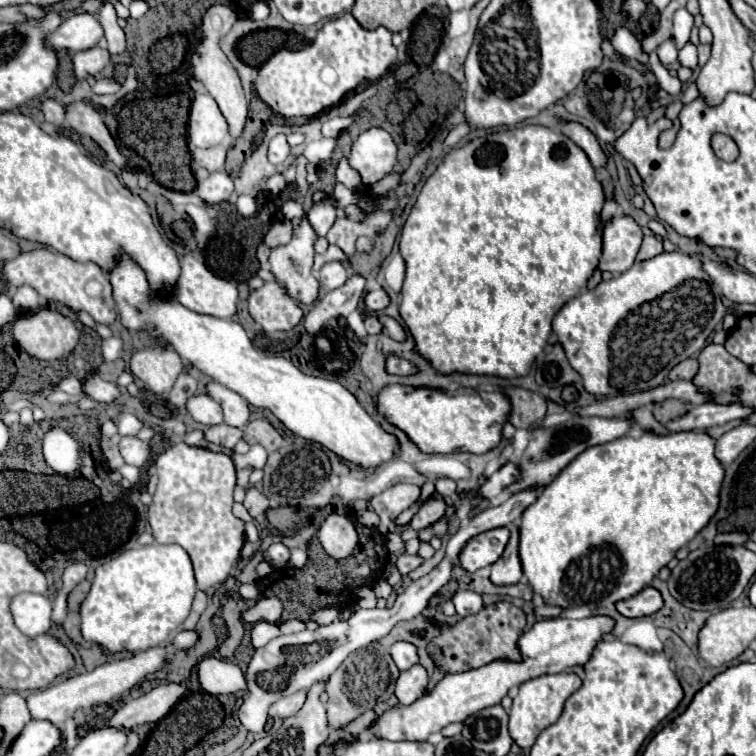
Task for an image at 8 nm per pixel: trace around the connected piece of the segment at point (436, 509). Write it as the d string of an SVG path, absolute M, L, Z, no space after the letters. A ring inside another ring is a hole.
M432 495L432 497L428 497L424 501L424 505L420 507L420 511L412 517L410 525L414 529L422 529L426 525L432 525L434 521L438 521L444 515L444 509L446 509L444 499L436 499L436 495Z

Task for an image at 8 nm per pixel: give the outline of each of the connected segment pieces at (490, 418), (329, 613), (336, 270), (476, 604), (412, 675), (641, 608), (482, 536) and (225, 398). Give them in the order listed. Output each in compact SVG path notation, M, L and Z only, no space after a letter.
M388 385L378 395L378 411L396 427L400 427L424 453L456 453L456 451L470 451L470 453L486 453L494 449L502 439L502 427L510 415L510 401L502 391L484 391L484 399L480 391L474 389L458 389L458 395L448 395L440 389L426 389L426 387L406 387L406 385Z
M326 605L326 607L322 607L322 609L316 609L310 619L312 619L314 623L318 623L318 625L328 625L328 623L332 623L334 619L338 619L338 615L340 615L340 609L336 609L334 605Z
M328 261L320 267L318 271L318 281L326 287L326 289L338 289L346 283L348 279L348 273L346 273L346 267L338 261Z
M456 591L456 595L452 597L452 603L454 603L456 613L458 613L460 617L478 613L478 611L484 607L482 595L478 595L478 593L474 593L474 591Z
M416 663L416 665L412 665L412 669L400 673L400 677L396 681L396 697L402 705L410 705L418 697L424 695L426 685L428 685L426 669Z
M646 587L640 593L636 593L634 597L616 603L618 611L624 617L646 617L646 615L654 615L656 611L662 609L662 605L664 605L662 595L654 587Z
M506 527L478 533L460 551L460 557L458 557L460 567L464 567L466 571L472 573L486 565L492 565L502 555L502 551L508 543L508 537L510 537L510 531Z
M210 381L206 385L206 393L220 403L222 413L224 413L224 421L228 425L244 427L248 423L250 409L248 409L248 403L244 401L244 397L240 397L238 393L232 393L230 389L226 389L224 385L220 385L216 381Z

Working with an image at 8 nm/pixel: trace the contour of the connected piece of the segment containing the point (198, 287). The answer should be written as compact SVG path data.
M184 255L180 259L180 277L172 287L172 297L176 301L180 301L184 307L196 311L196 313L206 313L206 315L214 315L214 317L222 317L228 319L236 313L236 301L238 301L238 289L232 281L220 279L214 273L210 273L204 263L196 261L192 255Z

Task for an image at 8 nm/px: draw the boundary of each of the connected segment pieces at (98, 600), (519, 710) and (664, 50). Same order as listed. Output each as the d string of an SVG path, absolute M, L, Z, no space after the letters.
M154 543L130 549L96 569L90 593L80 603L82 637L112 653L138 653L160 647L188 617L194 595L192 561L180 545Z
M556 673L556 675L542 675L536 679L530 679L518 687L518 693L514 697L514 705L510 709L510 737L524 749L528 751L536 737L550 727L552 723L558 721L558 717L564 711L564 701L580 689L582 681L576 673Z
M666 39L664 43L660 43L656 53L658 53L664 67L670 67L670 65L674 65L678 61L678 49L674 45L674 39Z

